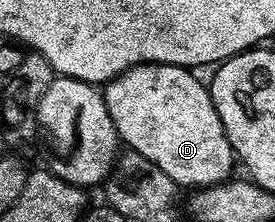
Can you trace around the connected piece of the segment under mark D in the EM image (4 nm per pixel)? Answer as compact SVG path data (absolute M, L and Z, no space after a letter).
M164 62L144 64L118 74L106 83L102 91L122 145L128 151L145 156L145 160L161 168L161 172L165 172L165 176L173 179L180 188L216 186L218 182L228 181L232 177L231 169L237 166L235 151L231 148L231 141L227 138L223 122L213 104L210 89L204 79L202 82L195 74L198 73L185 66L170 66Z

